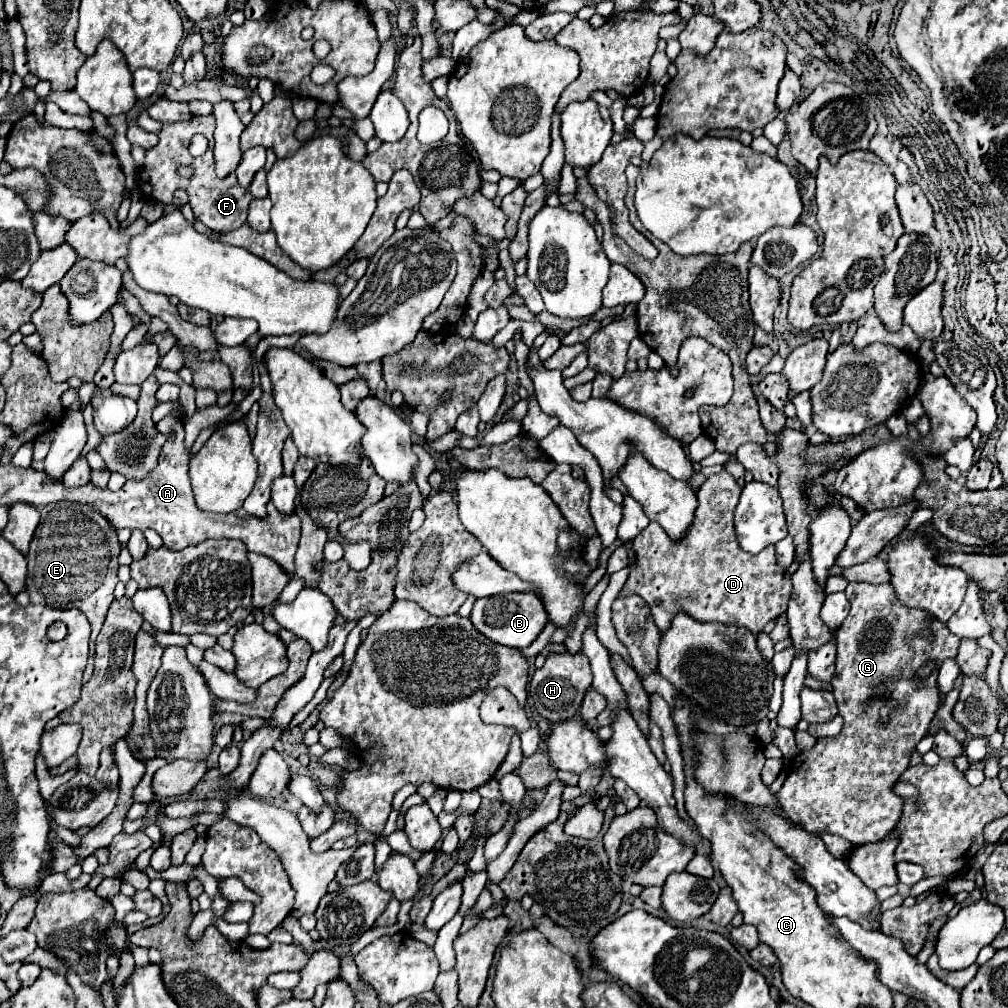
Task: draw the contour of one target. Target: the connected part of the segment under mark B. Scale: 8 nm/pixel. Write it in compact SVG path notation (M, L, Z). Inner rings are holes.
M503 592L503 594L495 594L491 598L479 598L473 606L471 622L489 640L523 650L545 628L547 612L543 610L543 604L539 602L539 596L533 594L533 592Z

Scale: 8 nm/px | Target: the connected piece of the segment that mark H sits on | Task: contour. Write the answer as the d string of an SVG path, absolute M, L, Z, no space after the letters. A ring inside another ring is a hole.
M551 654L545 660L545 666L535 670L531 682L529 682L529 698L535 706L535 710L547 718L549 722L563 722L567 718L573 718L583 702L583 696L587 688L591 686L591 670L585 654Z

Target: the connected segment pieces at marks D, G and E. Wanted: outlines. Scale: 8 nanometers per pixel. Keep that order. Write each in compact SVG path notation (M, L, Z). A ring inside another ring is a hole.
M715 474L697 490L699 506L691 530L681 542L667 538L659 524L649 524L635 540L637 566L631 570L621 594L641 596L655 618L657 628L663 632L679 612L693 614L695 620L721 622L745 626L753 634L759 634L763 626L779 618L791 598L791 578L785 576L783 566L777 564L775 546L763 548L759 554L741 550L733 516L739 502L741 488L727 474Z
M849 582L845 588L847 600L851 604L851 612L837 630L837 658L835 658L835 676L831 678L833 696L839 708L839 716L845 720L843 730L833 738L819 738L815 748L805 750L793 758L793 768L779 790L777 798L783 806L785 816L791 822L797 822L807 832L833 832L837 836L847 838L853 846L869 844L881 840L901 818L903 800L891 792L891 784L907 770L909 758L917 746L917 742L927 734L929 724L939 706L939 690L937 690L937 672L931 674L925 682L913 678L917 666L923 666L927 660L935 660L941 664L945 658L953 658L959 650L961 638L951 634L947 626L935 620L931 614L923 610L907 610L895 602L895 592L891 584L863 584ZM921 628L931 628L935 640L929 642L925 638L917 638L915 634ZM883 696L897 700L901 706L893 710L891 722L887 726L879 726L879 710L885 702Z
M63 500L41 506L39 510L41 510L41 524L35 530L27 556L29 572L25 588L31 596L31 604L47 604L53 608L61 606L79 608L91 622L93 632L89 650L93 650L95 638L113 602L115 584L119 582L117 556L121 544L117 540L117 532L109 524L109 520L101 516L97 510L93 510L89 504Z

